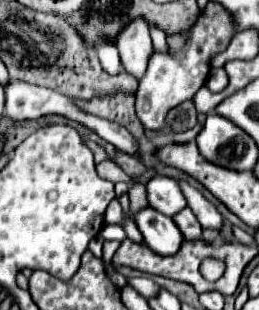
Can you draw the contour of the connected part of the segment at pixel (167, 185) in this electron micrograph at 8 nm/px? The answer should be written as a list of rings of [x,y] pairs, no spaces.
[[[155,176],[147,182],[147,198],[151,208],[155,208],[157,212],[169,218],[179,214],[187,206],[185,194],[181,194],[179,182],[165,176]]]

